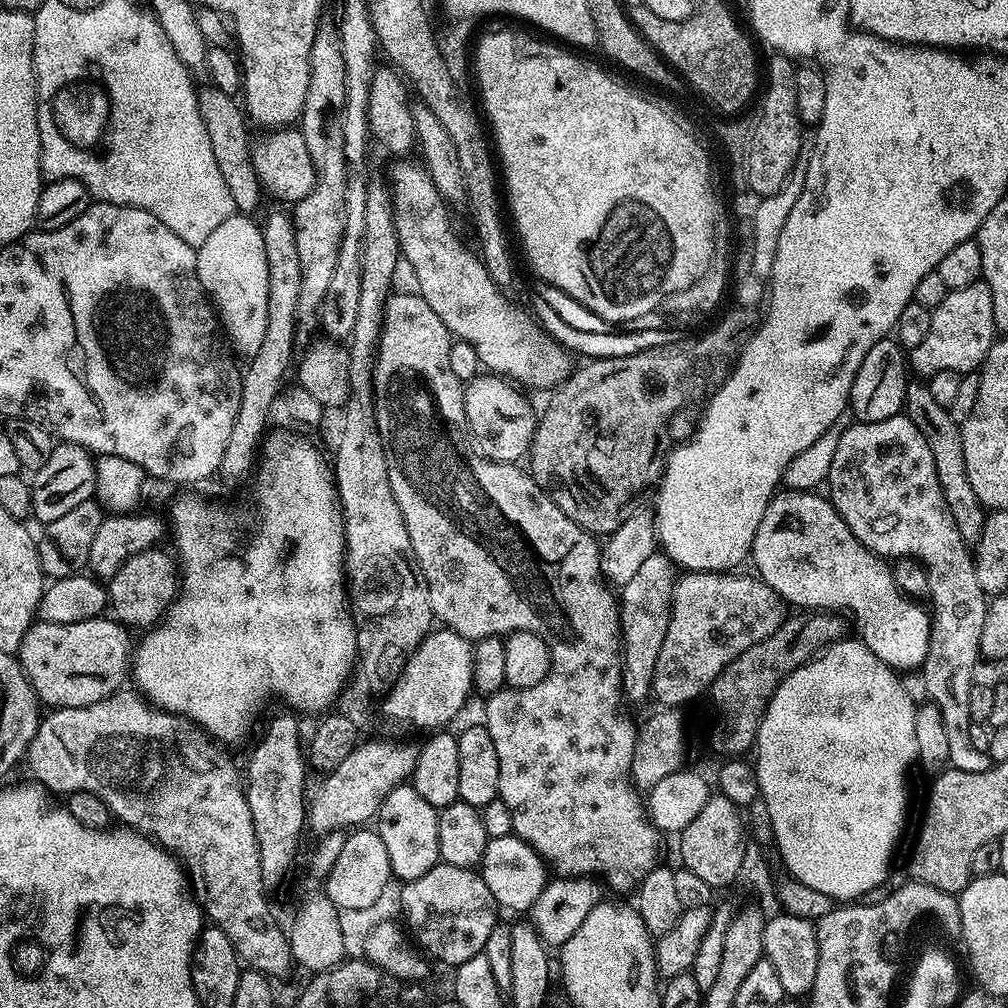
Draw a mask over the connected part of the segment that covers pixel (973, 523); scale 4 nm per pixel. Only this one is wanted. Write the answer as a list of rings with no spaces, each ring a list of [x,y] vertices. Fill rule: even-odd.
[[[920,378],[909,379],[904,399],[904,414],[914,422],[914,426],[921,430],[930,446],[934,457],[934,466],[938,473],[938,482],[942,486],[943,497],[954,516],[954,522],[962,538],[970,546],[977,544],[981,530],[986,520],[986,510],[980,504],[974,488],[970,485],[970,478],[966,473],[965,451],[962,448],[961,427],[952,418],[952,412],[938,405],[931,396],[927,381]]]

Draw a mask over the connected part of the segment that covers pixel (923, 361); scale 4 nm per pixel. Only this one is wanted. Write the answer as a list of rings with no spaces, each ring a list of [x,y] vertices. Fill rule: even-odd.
[[[983,278],[976,280],[965,288],[953,288],[948,291],[946,298],[942,298],[942,302],[937,308],[932,309],[930,331],[926,333],[926,339],[917,348],[911,349],[911,367],[915,371],[917,368],[921,372],[917,373],[924,378],[938,374],[938,370],[954,370],[961,374],[975,373],[980,365],[984,363],[990,346],[997,339],[996,327],[998,327],[998,321],[994,314],[994,298],[990,294],[990,286]]]

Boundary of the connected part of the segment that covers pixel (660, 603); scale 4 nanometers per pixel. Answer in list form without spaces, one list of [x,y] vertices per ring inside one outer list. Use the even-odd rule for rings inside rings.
[[[663,551],[652,553],[642,567],[619,589],[620,639],[622,641],[622,692],[632,700],[649,699],[654,678],[654,666],[658,662],[658,650],[662,650],[662,638],[666,638],[666,626],[670,622],[672,595],[678,579],[677,565]]]

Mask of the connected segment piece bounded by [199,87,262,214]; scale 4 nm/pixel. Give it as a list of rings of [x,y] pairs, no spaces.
[[[208,88],[199,93],[200,113],[206,126],[206,134],[210,134],[210,150],[214,150],[214,158],[218,161],[218,170],[230,189],[230,198],[234,198],[236,212],[240,214],[255,213],[260,204],[262,185],[258,174],[254,170],[252,149],[254,140],[248,137],[249,121],[246,112],[233,97],[222,94],[222,90]]]

